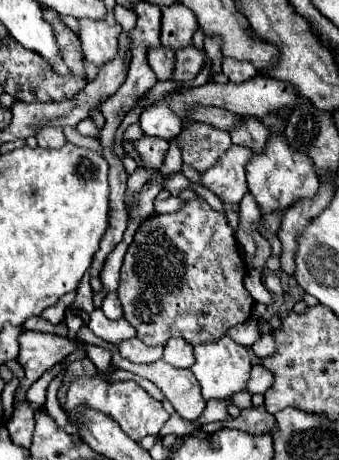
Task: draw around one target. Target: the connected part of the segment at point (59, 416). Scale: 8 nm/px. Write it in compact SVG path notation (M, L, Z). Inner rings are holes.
M62 362L61 366L63 371L61 371L51 381L51 383L48 386L46 402L44 406L45 406L45 409L47 409L47 412L49 413L49 415L61 428L63 428L71 436L77 439L80 439L80 436L78 435L77 430L69 422L68 417L66 413L64 412L62 406L59 404L59 401L57 398L57 392L62 384L63 377L64 377L64 370L66 369L67 364Z

